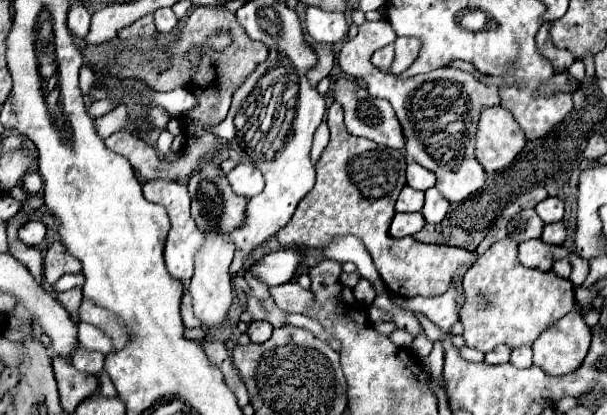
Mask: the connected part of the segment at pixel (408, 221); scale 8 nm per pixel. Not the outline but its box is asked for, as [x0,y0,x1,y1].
[391,213,425,237]

